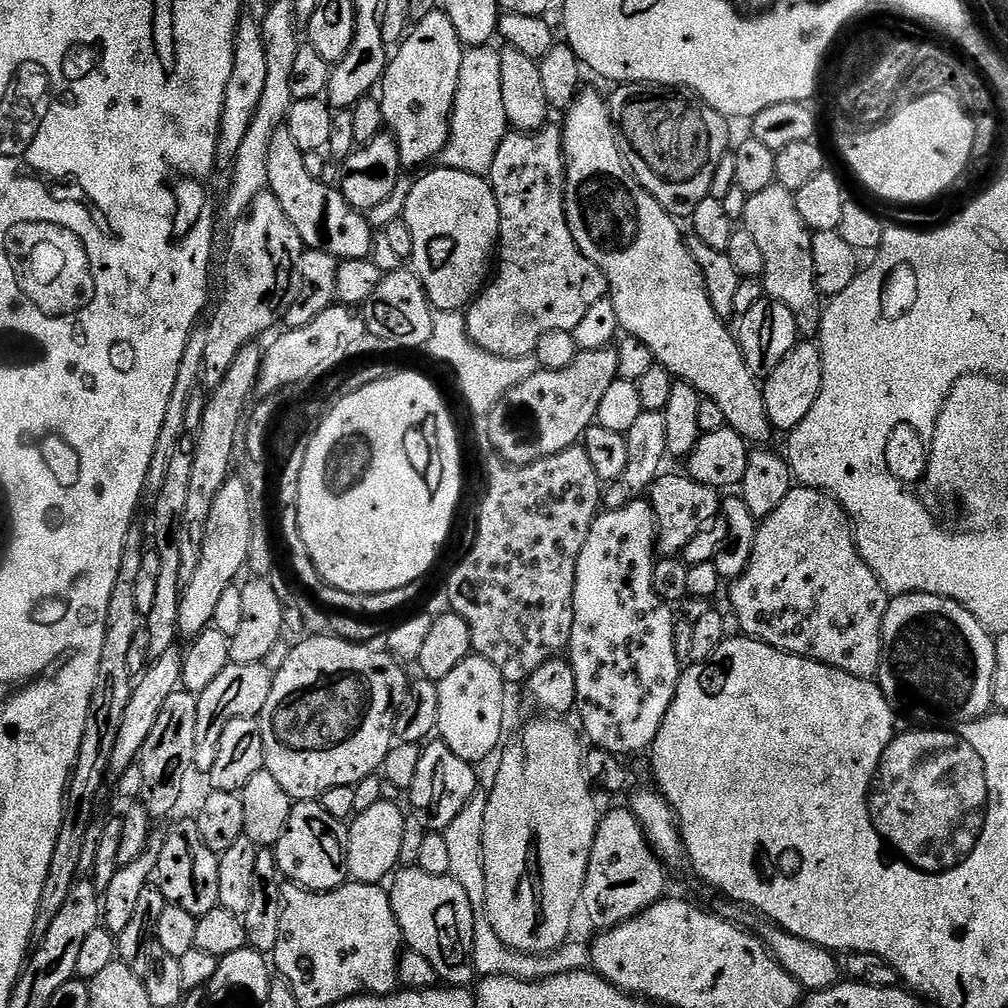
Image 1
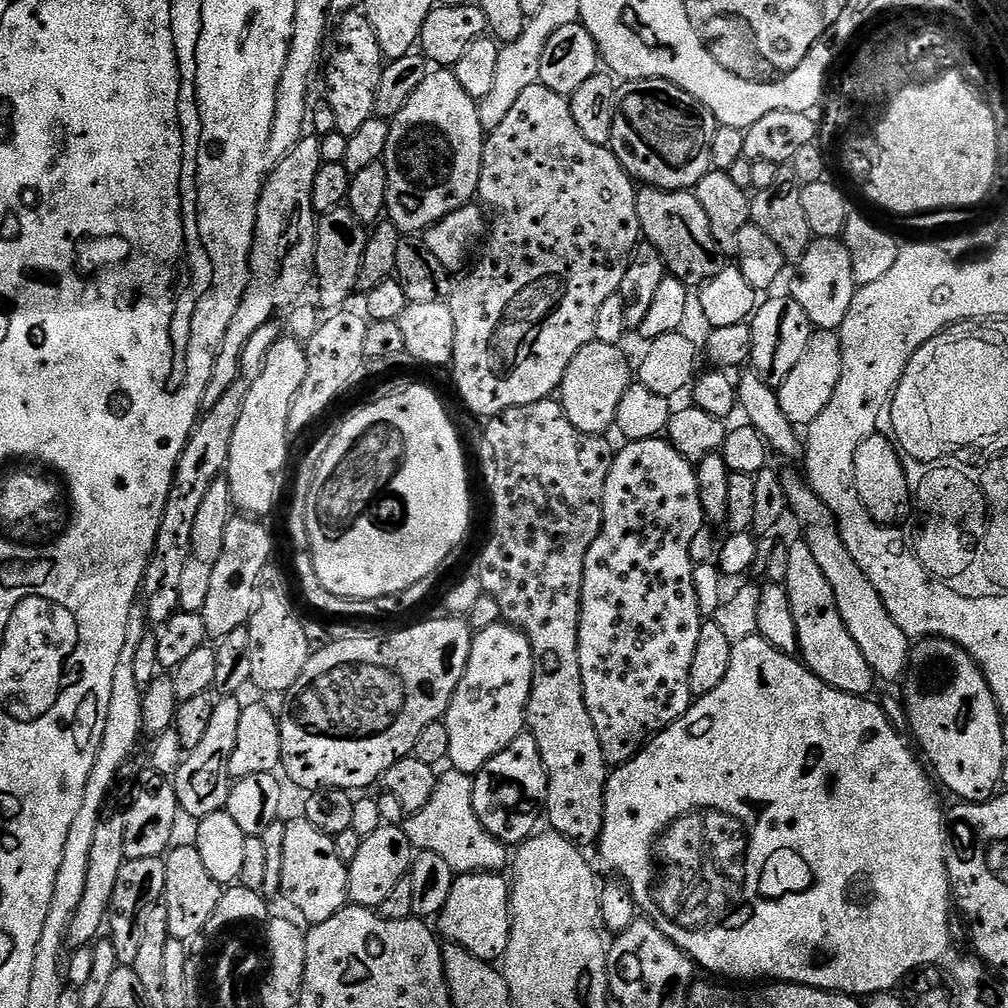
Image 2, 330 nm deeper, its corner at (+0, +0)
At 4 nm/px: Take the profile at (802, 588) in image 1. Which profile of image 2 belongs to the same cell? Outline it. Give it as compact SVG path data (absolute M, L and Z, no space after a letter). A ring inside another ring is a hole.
M803 538L797 540L797 544L787 545L790 562L786 565L783 585L790 594L794 624L798 626L799 655L808 669L818 678L822 678L822 682L855 696L868 696L871 693L872 680L874 681L872 667L866 662L866 658L862 658L858 642L850 638L850 630L846 630L846 622L842 622L842 614L838 612L834 590L830 590L826 574L822 574L822 570L818 568L808 541Z

